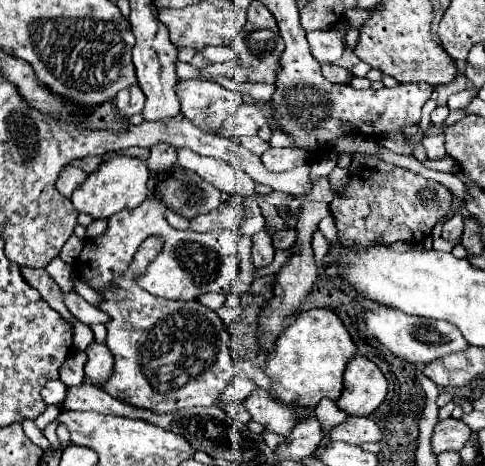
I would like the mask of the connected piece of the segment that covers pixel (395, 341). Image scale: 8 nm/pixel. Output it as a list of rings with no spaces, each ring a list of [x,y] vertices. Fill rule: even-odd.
[[[377,306],[375,310],[367,310],[367,328],[369,328],[369,334],[375,336],[383,346],[387,346],[395,356],[417,366],[433,362],[453,352],[461,352],[469,346],[463,334],[459,334],[459,328],[451,326],[445,320],[409,316],[409,314],[403,314],[401,310],[393,310],[387,306]]]

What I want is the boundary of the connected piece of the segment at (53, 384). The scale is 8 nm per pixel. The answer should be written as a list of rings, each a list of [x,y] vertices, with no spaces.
[[[51,380],[47,386],[43,386],[43,402],[47,402],[47,406],[61,406],[65,392],[67,386],[61,380]]]

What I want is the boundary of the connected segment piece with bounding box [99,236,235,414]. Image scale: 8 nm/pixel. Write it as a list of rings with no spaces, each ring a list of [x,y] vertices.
[[[145,238],[137,248],[127,274],[99,290],[103,296],[99,308],[109,314],[109,322],[105,324],[107,348],[115,358],[113,374],[103,382],[101,390],[155,414],[177,412],[191,406],[213,406],[217,396],[235,376],[233,354],[229,350],[231,338],[221,318],[197,300],[163,300],[139,288],[137,278],[145,274],[145,268],[161,250],[163,238]]]

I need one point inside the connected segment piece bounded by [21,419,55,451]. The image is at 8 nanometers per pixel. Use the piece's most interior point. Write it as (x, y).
(32, 432)

